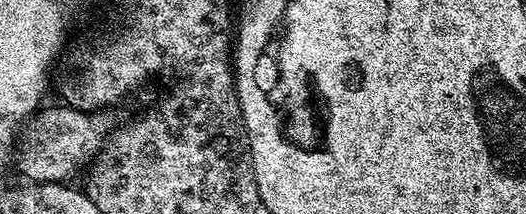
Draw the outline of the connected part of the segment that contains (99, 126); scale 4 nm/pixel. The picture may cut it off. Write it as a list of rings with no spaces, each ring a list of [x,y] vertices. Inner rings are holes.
[[[44,106],[23,125],[18,136],[18,160],[23,179],[38,184],[62,184],[85,171],[104,147],[103,115],[83,112],[77,108]]]

